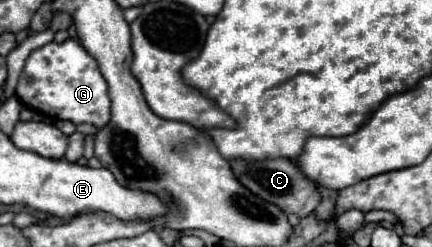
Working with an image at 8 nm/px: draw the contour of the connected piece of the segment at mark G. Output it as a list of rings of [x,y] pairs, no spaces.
[[[66,40],[62,44],[50,42],[34,50],[22,70],[16,86],[16,96],[32,110],[44,112],[56,120],[70,120],[74,124],[94,124],[104,128],[110,120],[110,98],[106,80],[102,78],[96,60],[84,50],[78,40]]]

